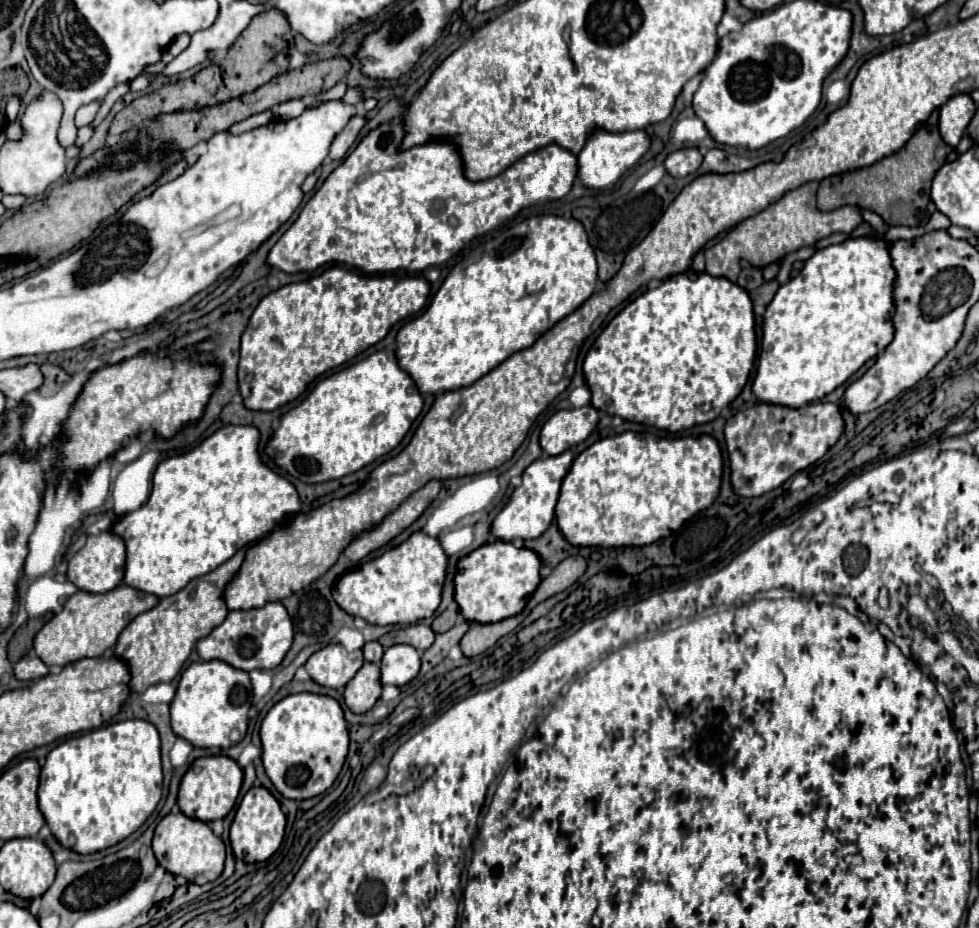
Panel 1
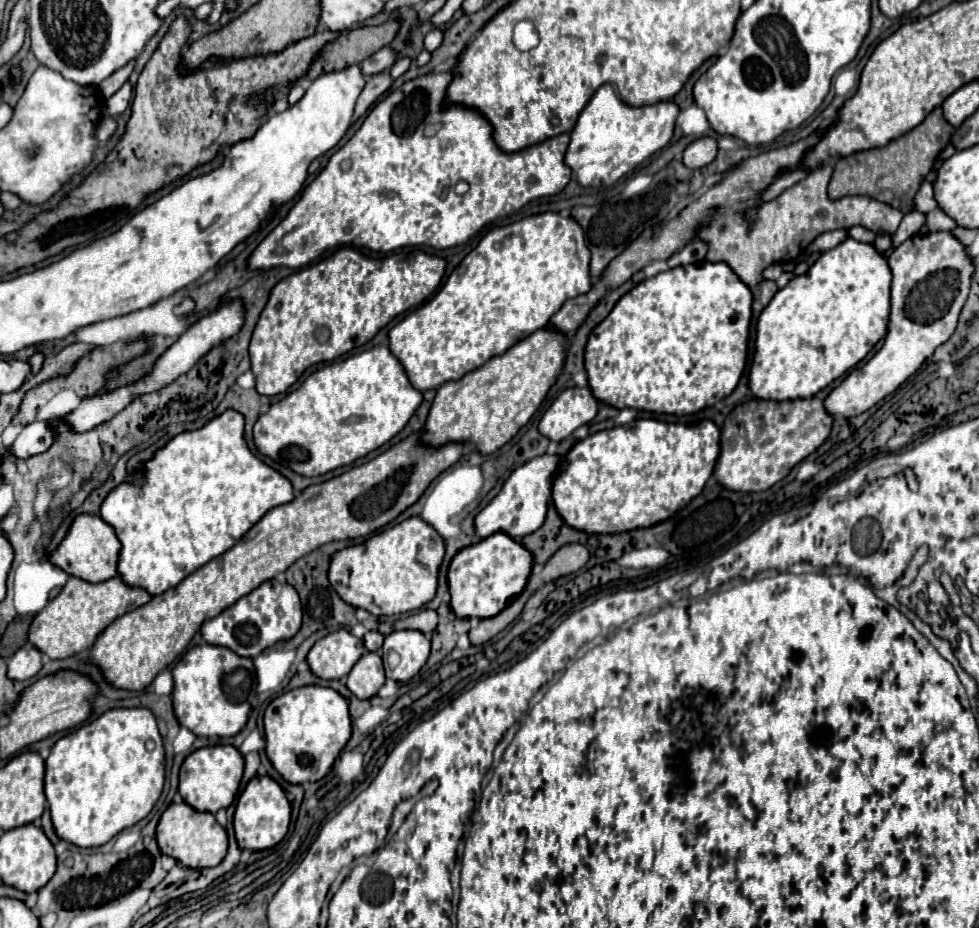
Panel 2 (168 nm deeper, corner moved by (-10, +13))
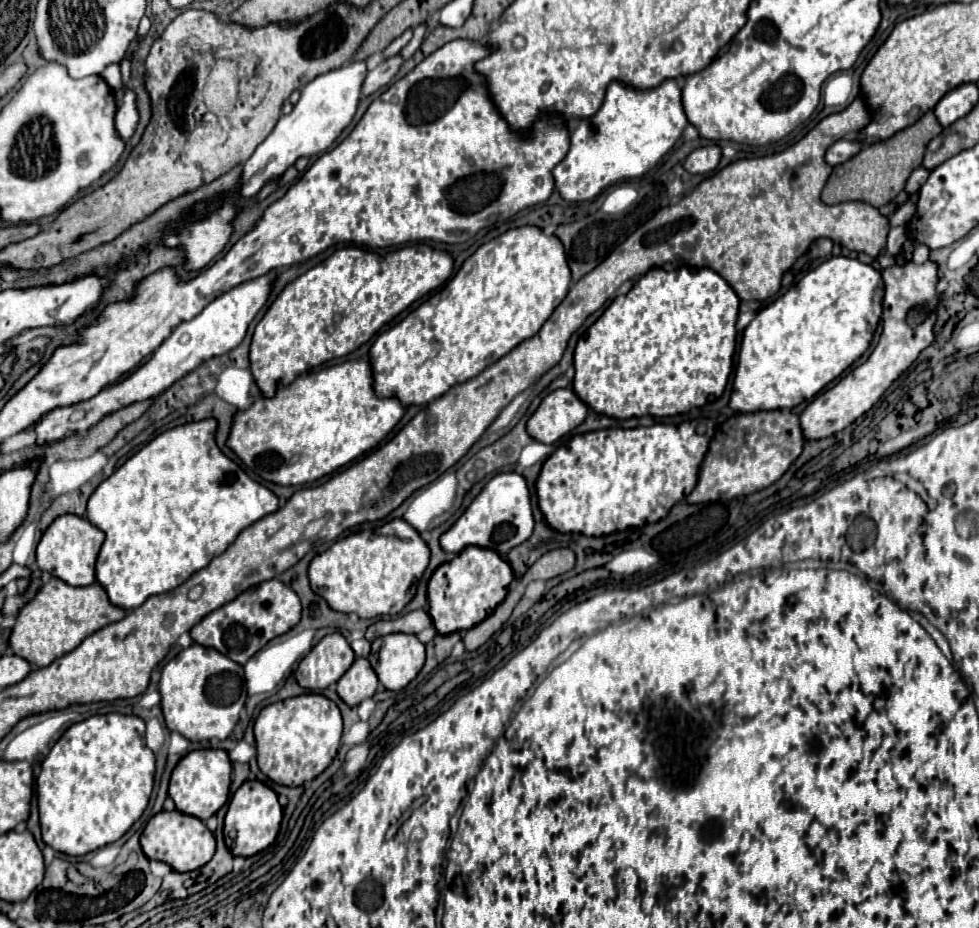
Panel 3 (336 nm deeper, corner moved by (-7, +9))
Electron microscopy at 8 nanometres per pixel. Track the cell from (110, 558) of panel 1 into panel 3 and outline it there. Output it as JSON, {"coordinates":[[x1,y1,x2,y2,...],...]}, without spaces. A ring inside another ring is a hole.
{"coordinates":[[65,514,59,516,43,534,39,546,37,546,37,566,43,572,49,572,55,578,61,578,69,586,89,586,97,580,95,576,95,562,99,556,99,550,103,546,105,534,93,526,87,518]]}

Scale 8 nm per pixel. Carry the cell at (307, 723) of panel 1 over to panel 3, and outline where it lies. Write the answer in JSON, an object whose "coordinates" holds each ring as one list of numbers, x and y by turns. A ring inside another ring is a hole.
{"coordinates":[[301,694,261,710,255,720,257,760,261,772,281,786,301,786,319,776,337,756,343,718,333,700,321,694]]}

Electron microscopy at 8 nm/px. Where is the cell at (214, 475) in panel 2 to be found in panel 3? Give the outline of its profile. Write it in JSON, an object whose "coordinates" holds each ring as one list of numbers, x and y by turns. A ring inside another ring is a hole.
{"coordinates":[[207,418,207,420,201,420,201,422,191,422,191,424,183,424,183,426,177,426,173,430,167,430,163,432,161,436,157,436,153,442,149,442,143,450,139,450,135,456,131,456,123,466,119,466,105,482,99,484,99,488,93,492,93,496,89,498,89,504,87,504,87,518,93,526,97,526,99,530,105,532,105,542,101,546,101,552,99,552,99,558,97,558,97,582,101,586,105,586,107,594,109,594,109,600,119,606,119,608,125,608,125,610,131,610,131,608,139,608,149,596,153,594,163,594,163,592,169,592,173,588,177,588,179,584,183,584,193,572,205,568,215,556,223,554,229,544,239,536,239,532,247,526,251,526,253,522,257,522,259,518,267,516,267,514,273,514,277,508,279,508,279,498,269,490,265,488,263,484,251,480,231,458,227,458,221,448,217,446,215,442,215,434,217,434,217,420,215,418]]}

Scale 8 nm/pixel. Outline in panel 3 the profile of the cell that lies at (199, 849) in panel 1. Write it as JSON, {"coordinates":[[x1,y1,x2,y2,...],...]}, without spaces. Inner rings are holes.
{"coordinates":[[159,812,155,814,143,834,141,834,141,848,149,860,161,860,169,864,177,872,191,872,205,866,215,854,215,836,213,832,195,816,187,816,183,812]]}

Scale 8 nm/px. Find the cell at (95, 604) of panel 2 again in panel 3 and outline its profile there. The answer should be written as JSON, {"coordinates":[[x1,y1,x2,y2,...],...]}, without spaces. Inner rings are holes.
{"coordinates":[[51,578,37,592,37,596,19,612,9,644,17,656,45,668,53,664,57,658,75,650,89,634,101,630,111,622,123,620,125,614,127,610,107,600,107,592,101,584,75,588,59,578]]}

